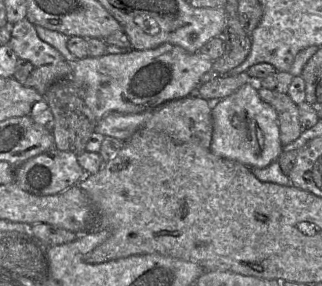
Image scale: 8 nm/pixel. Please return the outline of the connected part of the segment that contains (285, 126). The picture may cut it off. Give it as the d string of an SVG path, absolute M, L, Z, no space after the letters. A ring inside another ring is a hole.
M258 87L260 98L270 104L278 116L280 142L283 146L295 141L303 132L299 120L298 105L286 93Z

